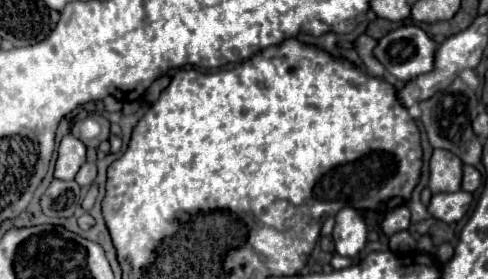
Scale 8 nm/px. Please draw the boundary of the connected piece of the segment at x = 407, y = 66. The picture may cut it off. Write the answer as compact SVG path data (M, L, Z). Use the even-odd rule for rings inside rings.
M402 25L378 39L374 57L398 81L410 81L432 71L434 49L432 39L420 27Z

